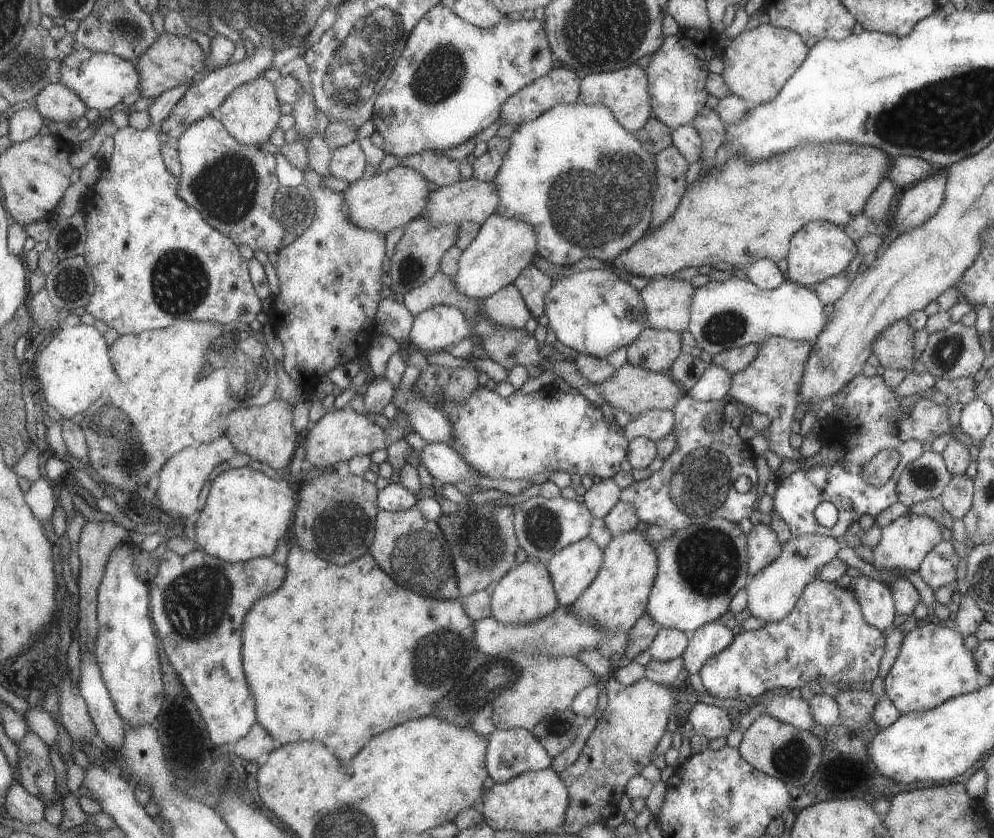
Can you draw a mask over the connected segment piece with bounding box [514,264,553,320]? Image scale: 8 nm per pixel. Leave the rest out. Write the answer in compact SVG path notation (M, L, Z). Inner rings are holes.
M529 264L520 272L514 283L521 296L524 297L524 303L529 307L529 312L532 312L533 318L536 320L544 314L543 297L553 284L551 277Z

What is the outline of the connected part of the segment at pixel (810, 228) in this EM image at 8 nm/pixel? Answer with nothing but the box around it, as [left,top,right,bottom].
[787,221,855,288]

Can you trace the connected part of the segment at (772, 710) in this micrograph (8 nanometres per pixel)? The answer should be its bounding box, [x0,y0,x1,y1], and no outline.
[763,694,817,731]

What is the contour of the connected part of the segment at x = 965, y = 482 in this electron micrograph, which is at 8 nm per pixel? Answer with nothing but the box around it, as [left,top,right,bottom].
[938,474,972,519]

